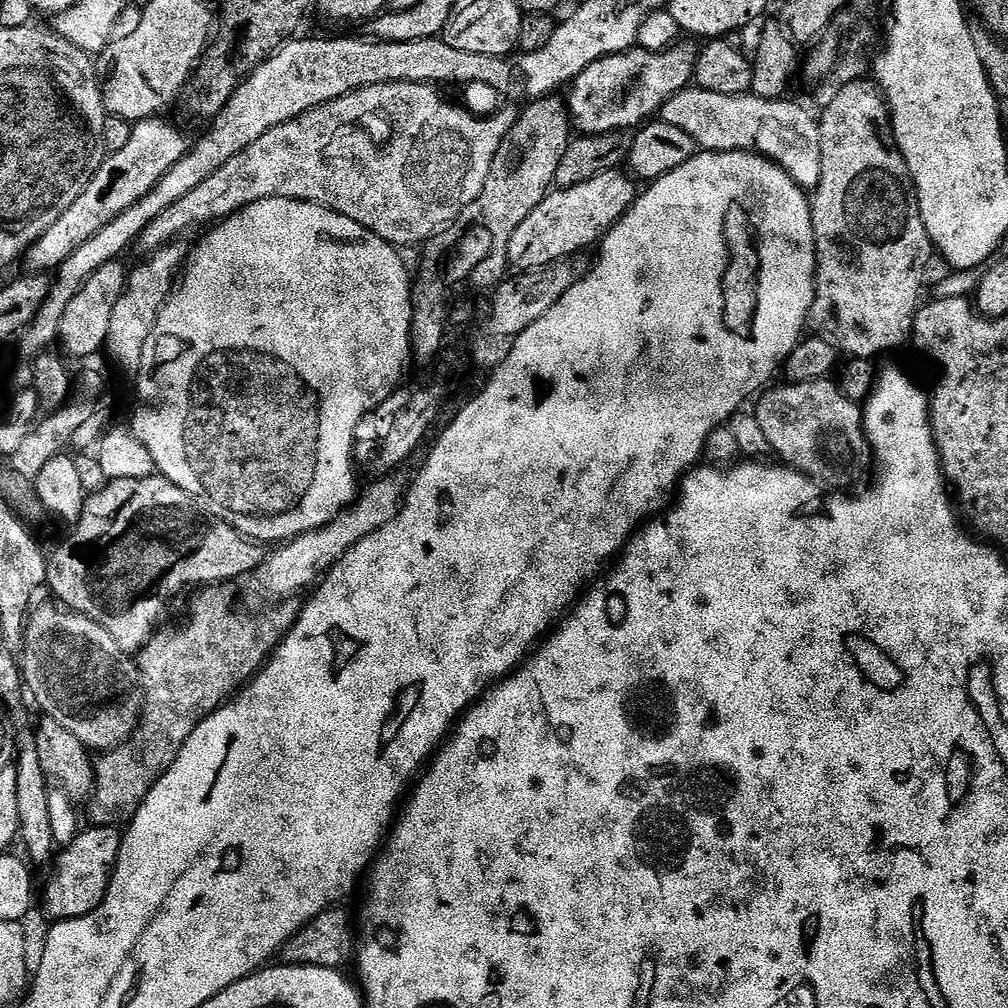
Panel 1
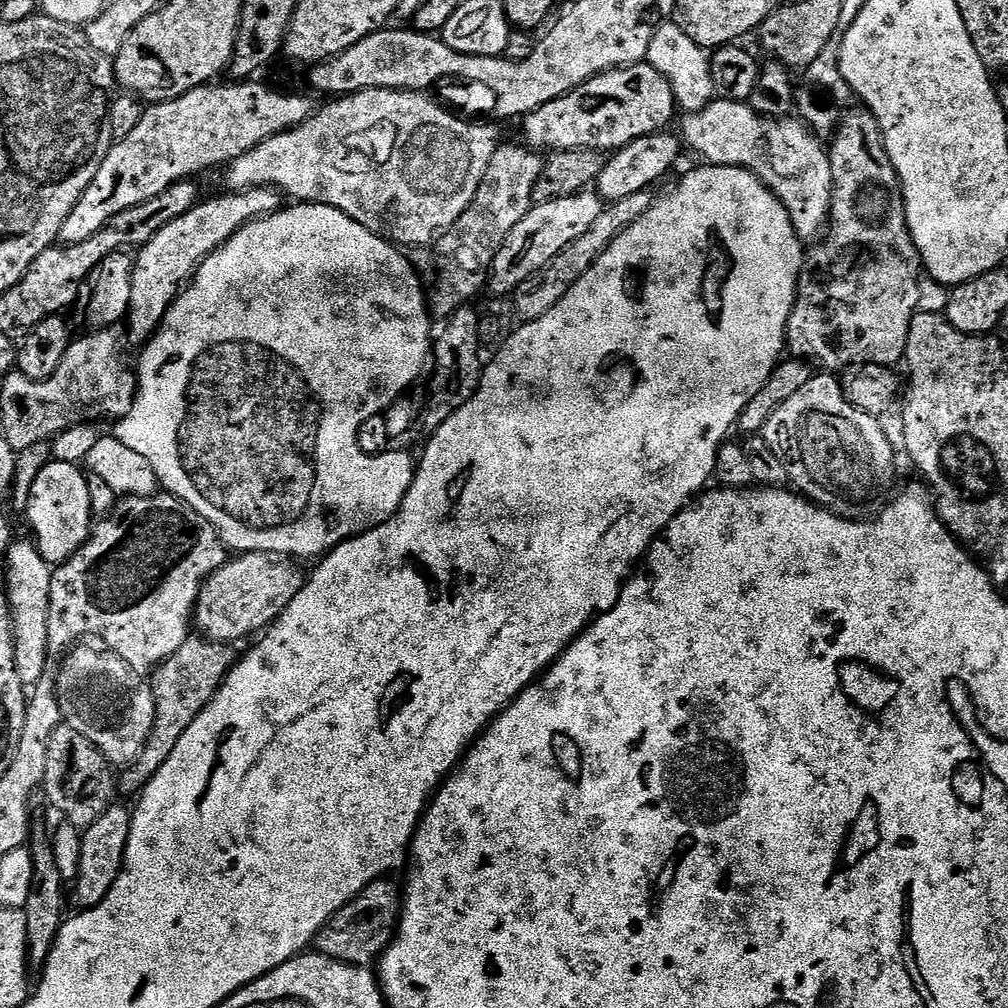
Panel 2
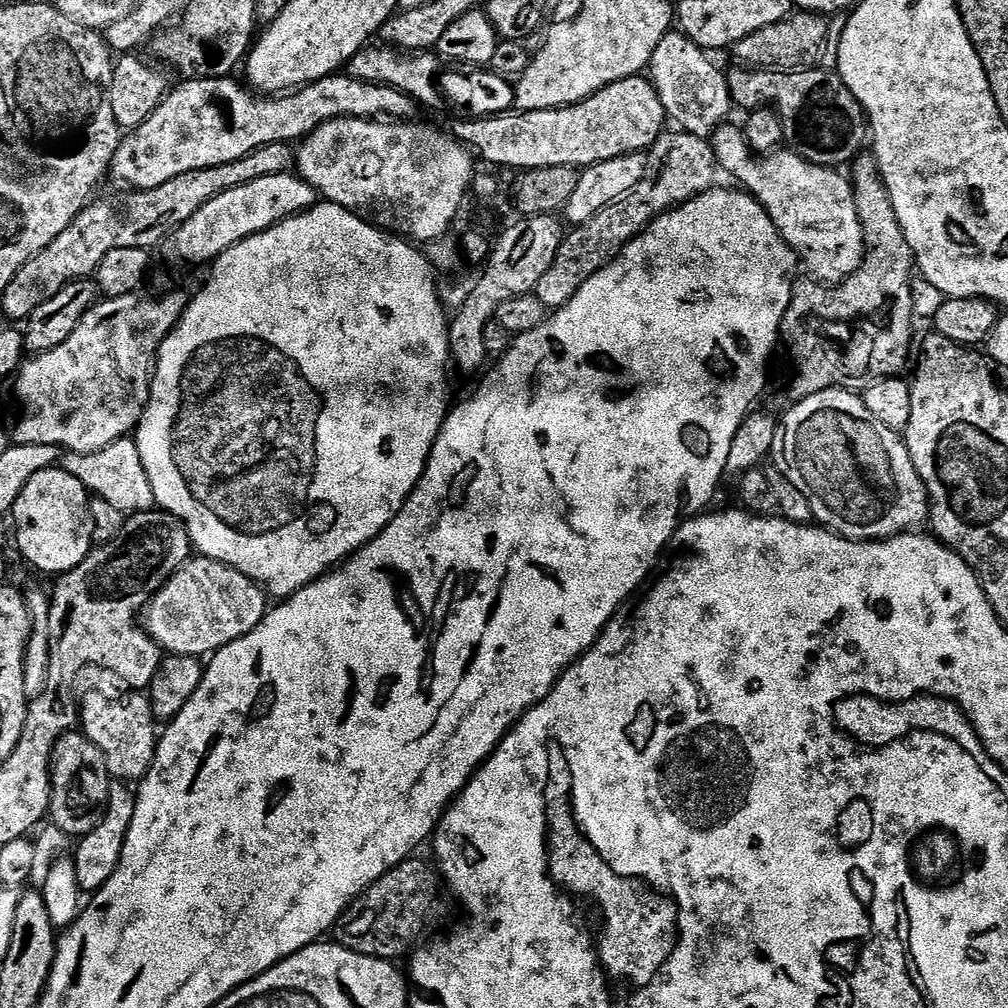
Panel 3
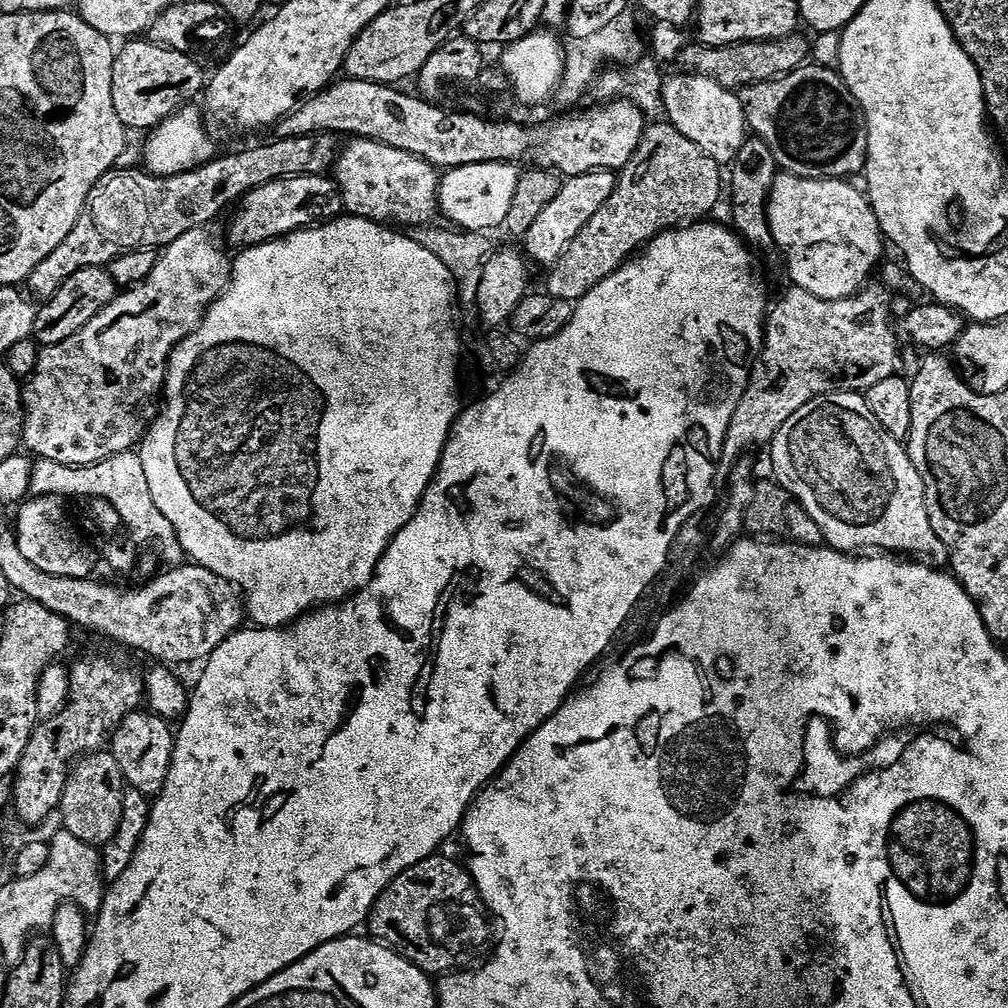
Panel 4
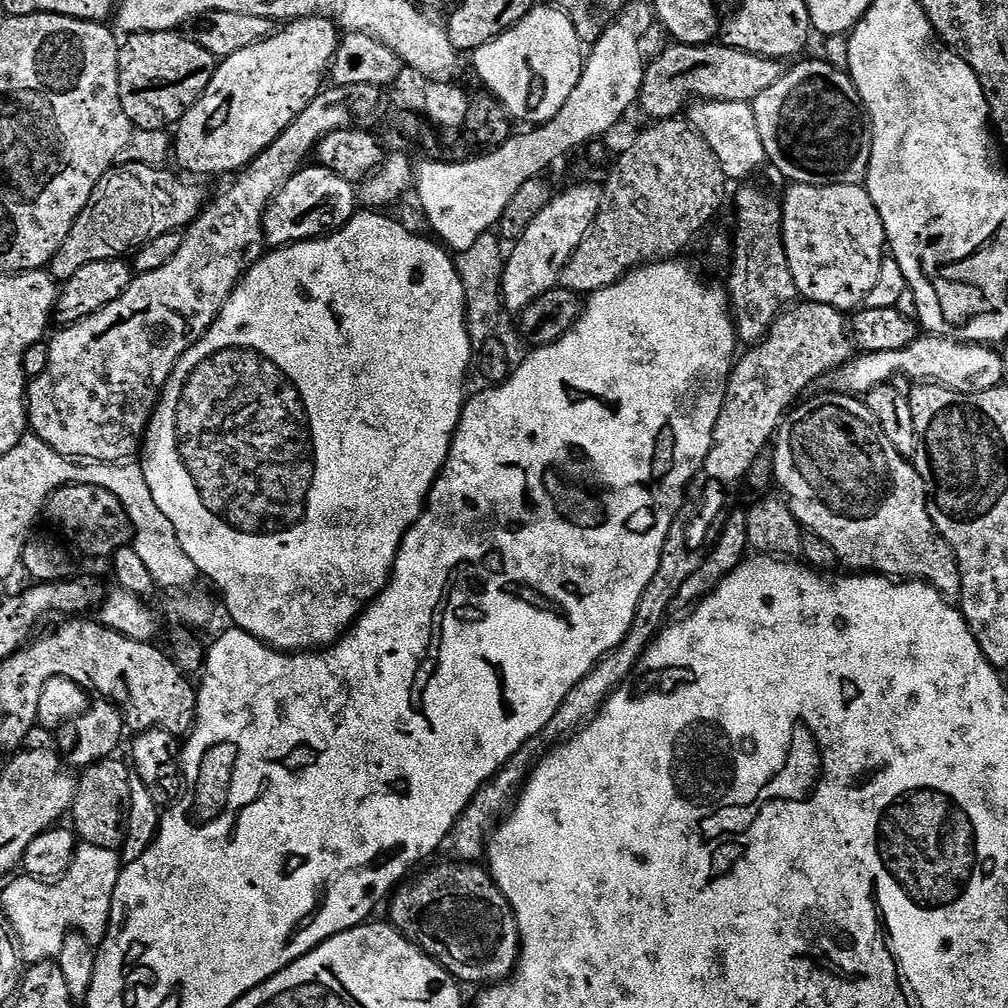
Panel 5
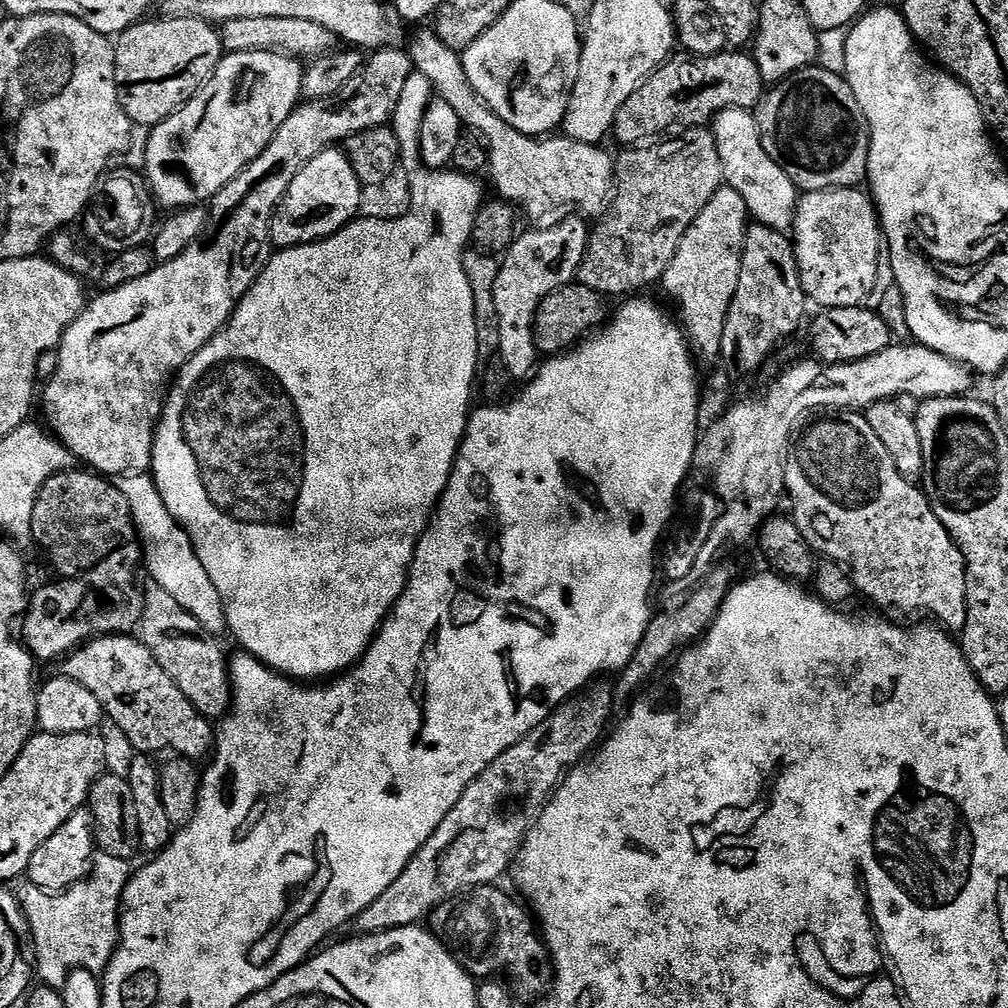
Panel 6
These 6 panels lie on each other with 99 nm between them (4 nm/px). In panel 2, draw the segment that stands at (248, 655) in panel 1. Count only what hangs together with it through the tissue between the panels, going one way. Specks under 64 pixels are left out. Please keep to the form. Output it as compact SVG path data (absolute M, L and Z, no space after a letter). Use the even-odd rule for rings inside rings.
M190 638L156 669L150 683L156 699L156 720L150 738L144 744L142 754L123 769L124 788L133 794L139 793L144 785L152 781L152 775L160 769L162 762L170 758L170 750L178 746L178 738L186 734L186 726L198 718L198 714L214 698L220 684L228 676L238 659L231 643L219 643L209 638Z

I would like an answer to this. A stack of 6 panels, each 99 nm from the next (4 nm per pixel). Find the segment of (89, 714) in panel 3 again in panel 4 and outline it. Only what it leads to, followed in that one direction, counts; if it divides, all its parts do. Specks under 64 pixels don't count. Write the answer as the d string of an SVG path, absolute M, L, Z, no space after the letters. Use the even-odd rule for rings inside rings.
M151 710L129 712L124 723L110 736L110 751L118 766L122 766L127 787L136 788L149 798L159 796L164 788L164 780L170 770L175 745L173 725Z

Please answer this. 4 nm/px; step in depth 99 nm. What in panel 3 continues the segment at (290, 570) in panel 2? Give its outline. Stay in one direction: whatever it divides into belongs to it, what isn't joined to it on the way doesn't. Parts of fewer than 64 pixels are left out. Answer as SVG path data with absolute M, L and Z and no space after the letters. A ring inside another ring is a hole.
M197 555L152 597L144 612L144 629L169 655L204 658L254 630L269 607L269 597L256 581L234 566Z

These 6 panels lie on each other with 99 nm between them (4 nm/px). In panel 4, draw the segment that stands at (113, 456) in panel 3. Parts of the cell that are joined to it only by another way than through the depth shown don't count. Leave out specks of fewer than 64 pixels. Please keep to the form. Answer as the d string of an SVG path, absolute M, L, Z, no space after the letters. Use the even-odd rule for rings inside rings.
M135 451L123 452L114 458L106 458L97 464L85 468L62 466L62 462L50 462L37 459L32 465L31 491L36 494L55 494L61 498L68 496L88 496L92 500L105 500L118 510L120 523L127 535L137 545L153 544L160 551L165 565L179 566L185 563L184 547L176 536L174 526L158 510L154 502L154 494L150 494L150 482L146 482L146 470L142 470L142 458Z

